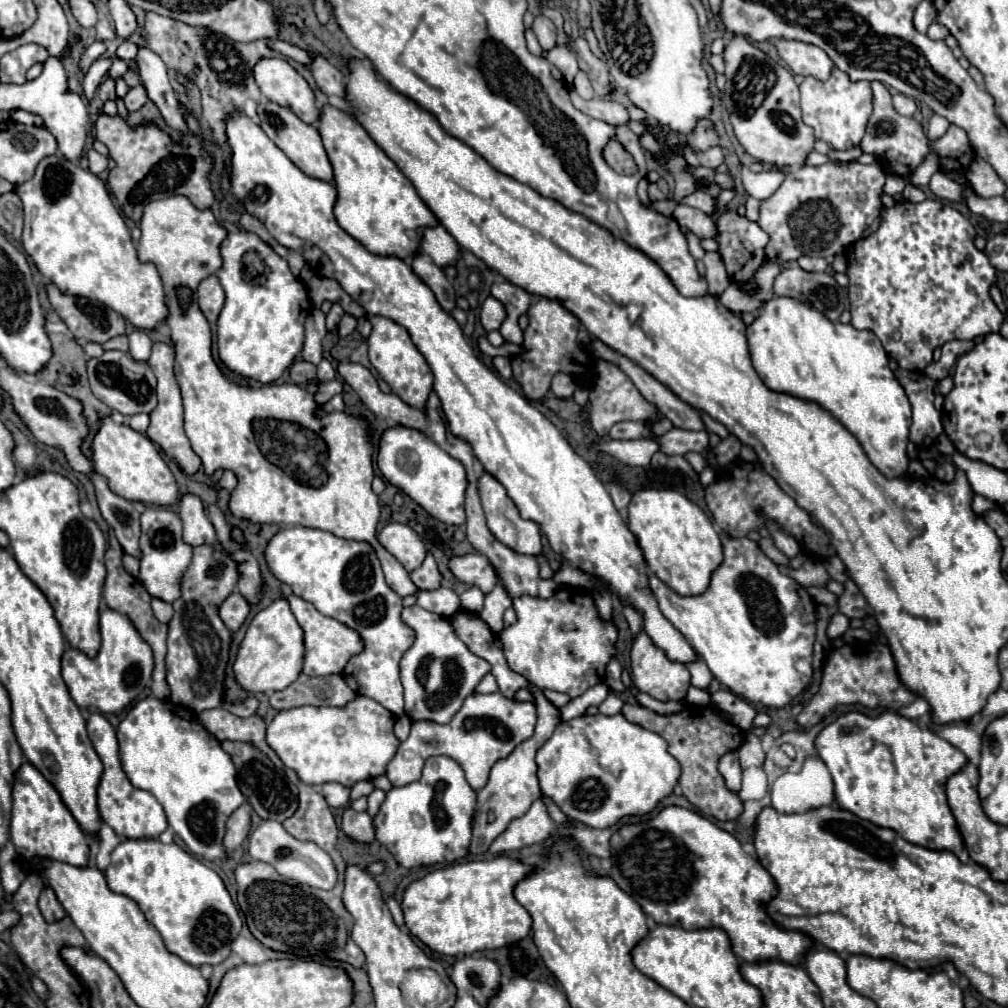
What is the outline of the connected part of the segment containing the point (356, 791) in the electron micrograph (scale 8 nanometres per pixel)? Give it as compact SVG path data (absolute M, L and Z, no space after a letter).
M359 781L359 783L355 783L355 785L351 787L351 799L359 799L359 797L363 797L363 795L369 795L373 789L375 789L375 787L373 787L371 781Z

